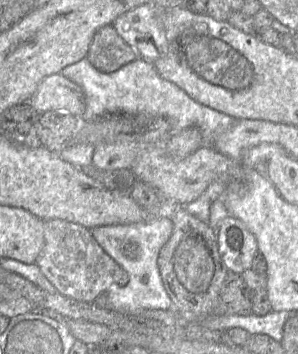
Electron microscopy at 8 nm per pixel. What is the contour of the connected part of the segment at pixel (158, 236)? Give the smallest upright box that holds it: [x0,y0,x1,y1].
[89,215,196,326]

